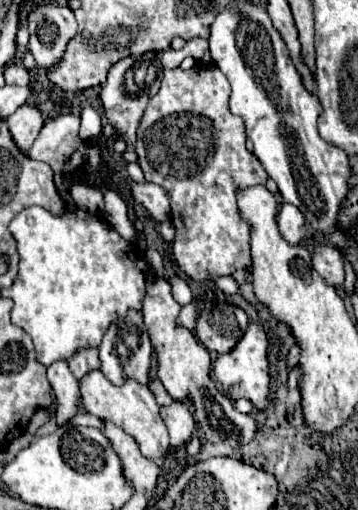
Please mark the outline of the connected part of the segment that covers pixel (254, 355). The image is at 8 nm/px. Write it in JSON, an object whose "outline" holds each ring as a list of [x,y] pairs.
{"outline":[[[250,322],[246,334],[238,340],[234,350],[220,354],[212,364],[212,378],[224,388],[232,398],[246,398],[256,410],[266,410],[270,406],[270,362],[268,362],[268,332],[258,324]]]}

